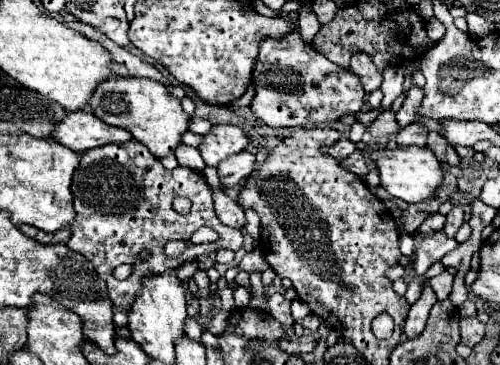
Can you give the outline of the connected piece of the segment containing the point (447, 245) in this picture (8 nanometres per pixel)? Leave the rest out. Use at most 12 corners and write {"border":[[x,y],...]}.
{"border":[[443,232],[419,240],[413,268],[427,272],[459,242]]}

